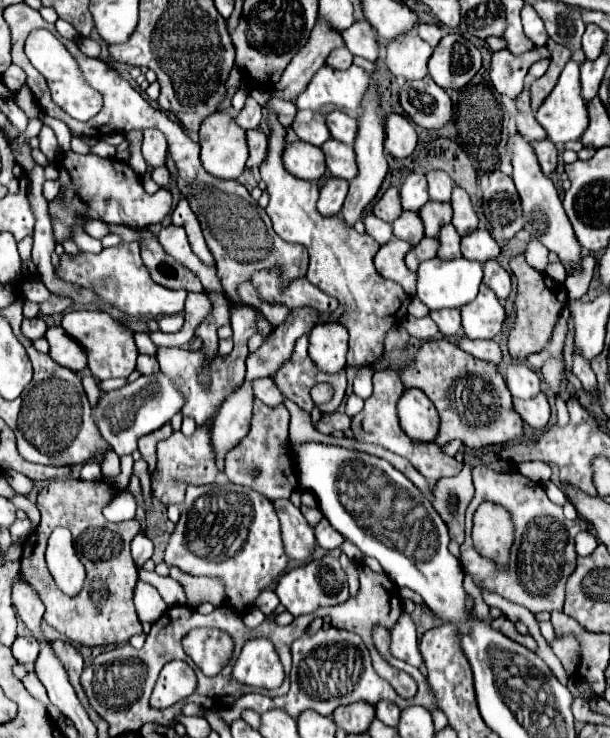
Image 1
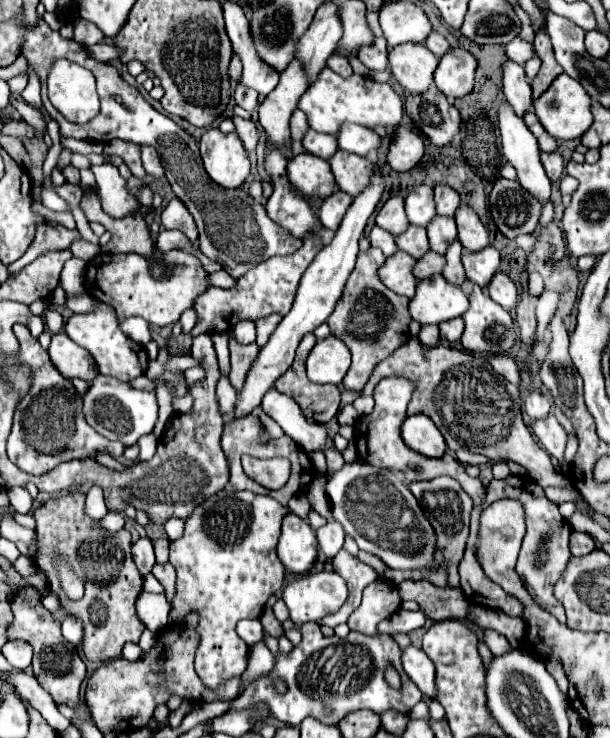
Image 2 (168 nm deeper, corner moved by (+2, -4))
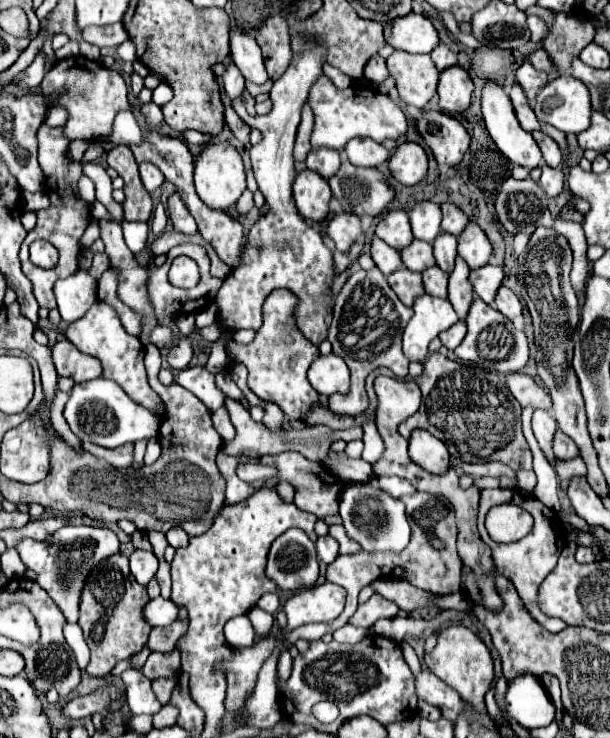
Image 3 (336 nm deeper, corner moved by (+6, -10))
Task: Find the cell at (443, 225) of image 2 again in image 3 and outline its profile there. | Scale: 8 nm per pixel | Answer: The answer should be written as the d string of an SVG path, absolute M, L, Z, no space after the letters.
M440 232L440 234L436 236L436 242L432 242L432 246L434 246L436 264L438 264L444 272L452 272L454 258L456 258L456 236Z

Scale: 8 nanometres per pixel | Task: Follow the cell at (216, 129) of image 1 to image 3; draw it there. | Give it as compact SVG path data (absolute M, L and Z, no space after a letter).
M214 142L208 144L200 156L196 158L196 168L194 168L194 186L200 196L200 200L218 210L228 210L230 206L236 204L236 200L242 196L246 190L246 174L244 174L244 162L240 152L228 144L228 142Z

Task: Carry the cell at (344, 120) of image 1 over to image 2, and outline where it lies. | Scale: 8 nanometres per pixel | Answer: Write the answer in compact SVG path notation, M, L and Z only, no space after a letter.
M344 124L344 128L340 128L338 146L344 152L368 156L372 150L380 148L380 136L374 130L368 130L358 124Z

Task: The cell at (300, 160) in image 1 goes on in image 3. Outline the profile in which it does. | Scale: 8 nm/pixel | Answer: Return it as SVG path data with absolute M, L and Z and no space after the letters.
M304 168L294 178L294 200L296 208L304 218L320 222L328 214L328 202L332 192L328 190L328 180L320 178L314 170Z

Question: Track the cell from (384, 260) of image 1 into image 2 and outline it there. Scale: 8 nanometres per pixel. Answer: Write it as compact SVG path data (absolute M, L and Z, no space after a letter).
M398 250L394 256L390 256L384 262L378 276L396 294L412 298L414 292L416 292L416 284L418 284L418 280L412 274L414 264L416 264L416 260L412 260L412 256Z

